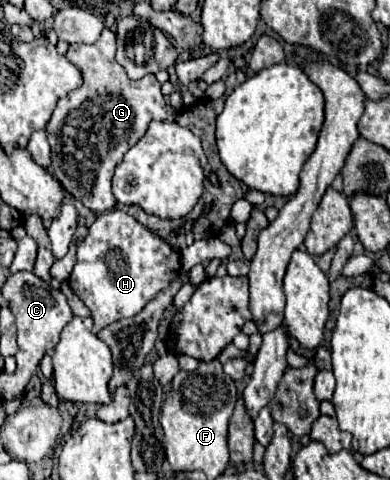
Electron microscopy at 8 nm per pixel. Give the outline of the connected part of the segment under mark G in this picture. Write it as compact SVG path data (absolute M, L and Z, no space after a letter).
M103 29L101 37L91 45L71 45L67 51L67 59L81 67L83 85L73 89L65 97L57 101L51 121L47 123L47 137L51 145L51 169L53 175L65 185L67 191L73 193L77 201L93 211L109 211L115 207L115 195L111 191L111 177L115 165L123 159L123 155L143 137L151 119L165 119L165 99L161 95L161 83L155 75L145 75L139 81L129 79L125 69L115 61L115 33Z

